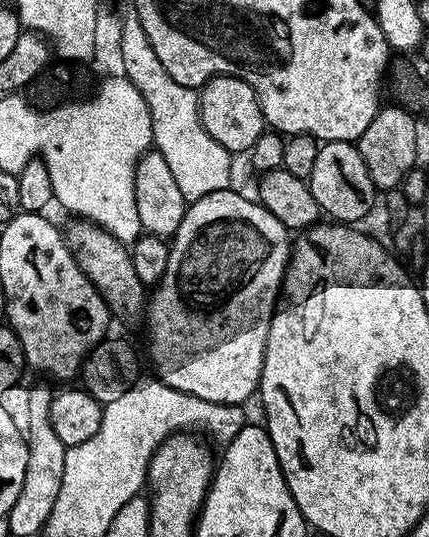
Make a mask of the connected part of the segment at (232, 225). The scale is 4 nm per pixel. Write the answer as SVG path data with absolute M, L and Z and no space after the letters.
M233 187L224 190L216 190L204 198L193 201L187 207L180 226L175 230L169 241L170 253L168 254L168 270L164 270L162 280L153 289L148 300L148 311L144 321L150 327L150 360L154 363L153 375L162 380L168 386L176 390L184 390L196 398L204 398L204 402L216 402L217 404L241 404L247 403L250 395L259 391L262 382L262 367L264 366L264 350L266 339L270 329L270 319L274 313L274 305L278 303L278 293L282 286L282 275L286 273L286 265L290 263L290 249L292 236L280 219L269 212L257 199L249 200L246 196L234 192Z

